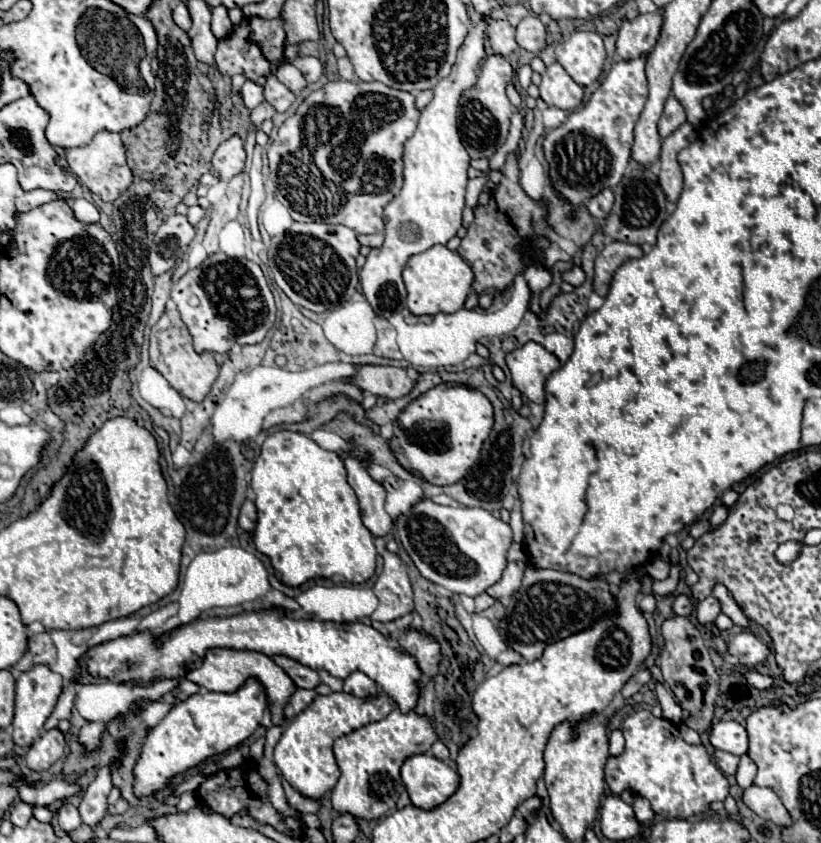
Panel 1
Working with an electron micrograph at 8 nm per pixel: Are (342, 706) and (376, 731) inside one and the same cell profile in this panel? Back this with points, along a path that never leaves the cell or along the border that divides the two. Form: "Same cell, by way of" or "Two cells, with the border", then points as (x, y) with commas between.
Two cells, with the border (333, 749), (334, 741), (337, 738), (349, 734), (349, 732), (361, 728), (361, 726), (366, 726), (371, 722), (378, 722), (386, 718), (398, 707)

